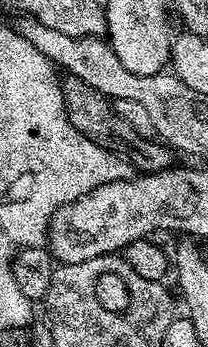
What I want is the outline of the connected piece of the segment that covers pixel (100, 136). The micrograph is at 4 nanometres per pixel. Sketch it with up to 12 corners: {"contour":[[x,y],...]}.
{"contour":[[60,82],[68,120],[135,171],[175,165],[171,147],[141,138],[92,84]]}

